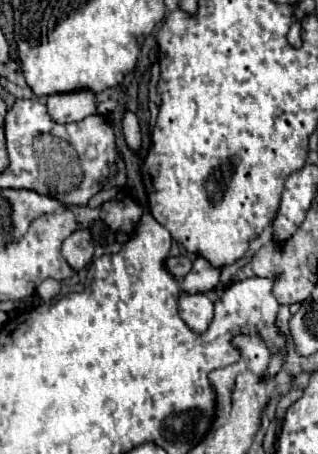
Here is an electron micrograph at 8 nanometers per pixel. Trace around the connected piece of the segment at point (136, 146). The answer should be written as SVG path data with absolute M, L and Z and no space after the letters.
M127 111L125 117L123 117L123 135L125 135L125 141L127 141L129 149L139 153L139 149L141 149L141 131L139 131L137 117L131 111Z

